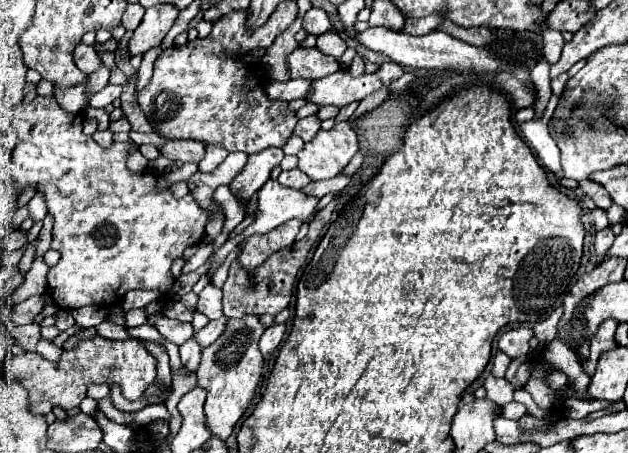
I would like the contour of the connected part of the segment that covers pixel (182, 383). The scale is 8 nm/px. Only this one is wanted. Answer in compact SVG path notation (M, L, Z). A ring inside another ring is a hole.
M182 367L180 371L172 371L172 385L170 385L170 397L166 401L166 407L168 411L172 413L172 423L170 423L170 435L176 435L178 429L180 429L180 413L176 409L178 401L182 395L186 395L192 387L196 387L198 379L196 379L196 373Z

